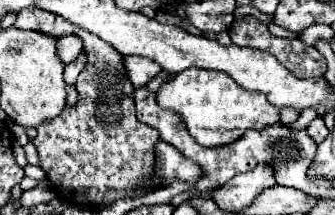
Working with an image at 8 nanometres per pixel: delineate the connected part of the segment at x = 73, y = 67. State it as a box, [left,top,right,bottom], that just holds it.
[65,53,87,83]

